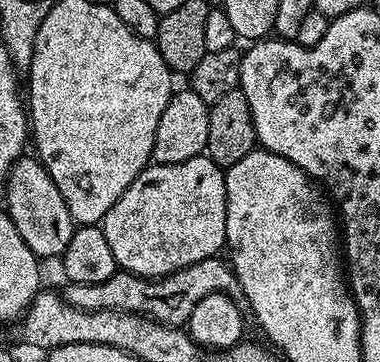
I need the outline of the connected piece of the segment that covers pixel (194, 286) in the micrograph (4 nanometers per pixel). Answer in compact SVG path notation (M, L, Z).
M222 256L196 260L196 264L188 264L188 268L180 268L163 278L141 278L119 269L108 280L98 284L69 283L66 288L66 302L81 310L119 310L177 327L189 323L192 308L196 308L204 296L226 294L235 300L242 298L242 289L234 274L234 267Z

